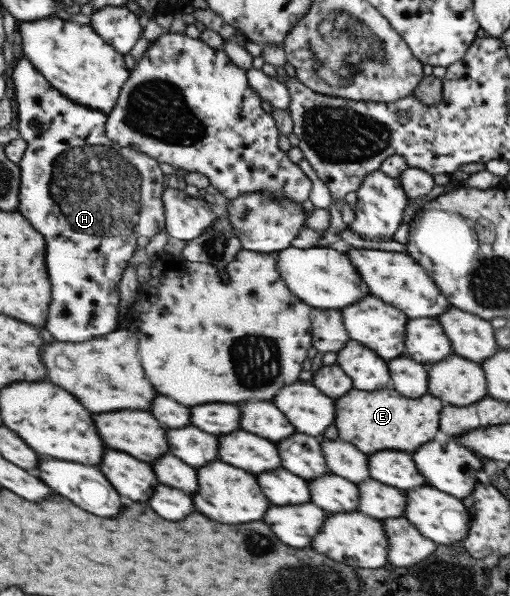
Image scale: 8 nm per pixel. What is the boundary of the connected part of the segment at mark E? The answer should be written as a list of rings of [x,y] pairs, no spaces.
[[[392,387],[379,391],[351,389],[347,396],[337,399],[338,417],[335,420],[339,438],[359,448],[364,454],[383,450],[411,453],[432,441],[438,433],[438,415],[443,403],[431,395],[417,398],[402,397]]]

